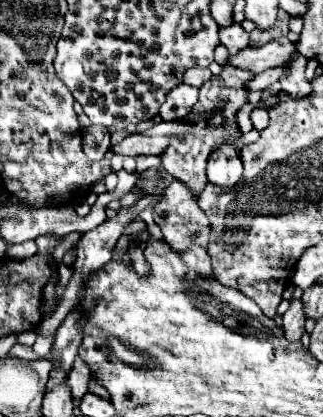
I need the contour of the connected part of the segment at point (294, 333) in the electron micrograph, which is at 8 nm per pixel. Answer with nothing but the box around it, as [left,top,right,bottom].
[283,300,305,340]

